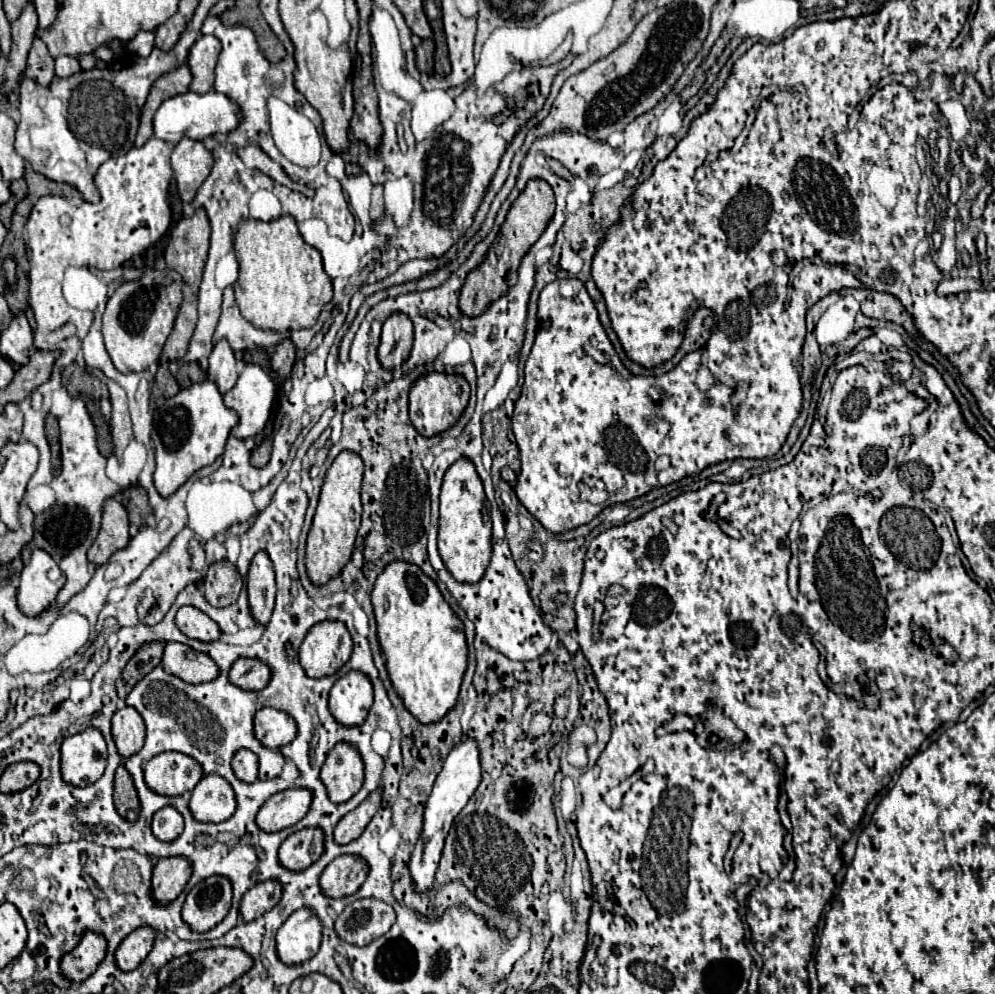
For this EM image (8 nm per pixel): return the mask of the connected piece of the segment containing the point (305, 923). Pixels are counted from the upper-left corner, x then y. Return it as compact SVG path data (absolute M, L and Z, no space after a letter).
M308 907L294 911L276 933L278 959L288 967L302 965L318 951L320 935L320 921Z

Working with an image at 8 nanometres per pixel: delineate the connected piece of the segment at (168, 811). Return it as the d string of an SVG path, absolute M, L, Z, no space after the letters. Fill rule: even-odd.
M162 807L152 819L152 833L156 839L160 839L164 843L178 839L182 829L184 829L182 815L172 807Z

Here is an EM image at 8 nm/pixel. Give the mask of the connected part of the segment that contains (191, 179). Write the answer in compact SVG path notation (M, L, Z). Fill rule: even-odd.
M184 137L172 151L172 171L178 185L180 199L190 203L196 199L198 189L210 175L214 165L212 153L202 141Z

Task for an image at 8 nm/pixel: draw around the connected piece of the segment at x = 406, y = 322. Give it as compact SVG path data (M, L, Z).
M392 315L382 327L378 359L384 369L396 371L404 365L412 349L412 321L406 315Z

